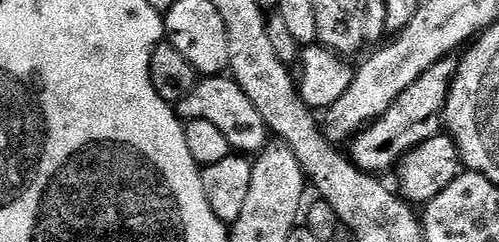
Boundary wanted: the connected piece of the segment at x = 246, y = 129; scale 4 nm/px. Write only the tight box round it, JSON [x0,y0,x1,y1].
[175,74,271,153]

